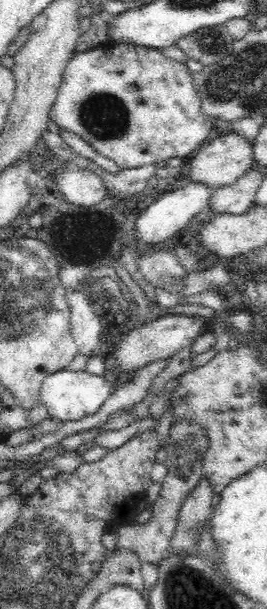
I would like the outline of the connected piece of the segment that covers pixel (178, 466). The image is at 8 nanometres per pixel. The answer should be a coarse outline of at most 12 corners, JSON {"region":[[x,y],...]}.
{"region":[[181,420],[152,517],[115,527],[116,548],[154,565],[168,553],[183,501],[205,476],[209,439]]}

